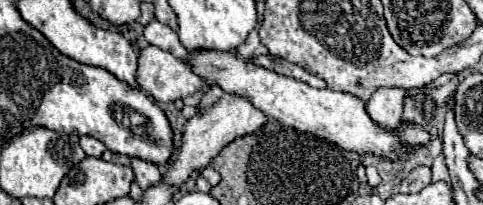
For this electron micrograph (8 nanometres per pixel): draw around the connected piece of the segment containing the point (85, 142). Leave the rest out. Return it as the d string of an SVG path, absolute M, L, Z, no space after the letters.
M88 135L80 137L80 147L82 147L84 153L90 155L90 157L102 157L102 153L104 153L104 149L106 149L98 139L88 137Z

